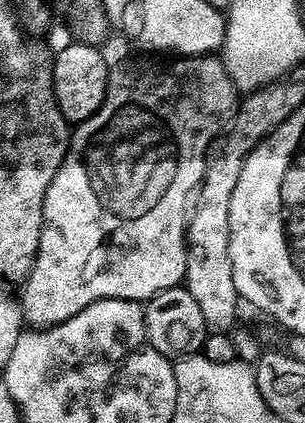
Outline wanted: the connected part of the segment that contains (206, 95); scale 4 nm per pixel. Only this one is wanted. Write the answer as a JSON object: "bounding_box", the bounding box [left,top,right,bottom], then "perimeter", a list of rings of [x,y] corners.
{"bounding_box":[20,55,240,329],"perimeter":[[[207,55],[204,57],[178,57],[177,59],[170,59],[167,65],[161,65],[161,60],[150,59],[154,61],[122,61],[118,66],[109,70],[106,78],[106,94],[102,100],[102,105],[98,110],[92,114],[87,121],[77,122],[76,128],[73,130],[70,146],[66,152],[66,157],[60,163],[60,167],[56,171],[56,175],[52,179],[52,183],[48,183],[48,191],[44,195],[44,207],[42,208],[42,230],[40,231],[40,247],[34,256],[34,265],[30,268],[30,274],[27,275],[26,280],[21,282],[20,289],[22,289],[22,297],[20,296],[20,304],[22,307],[22,319],[27,326],[36,329],[45,329],[48,325],[59,325],[64,323],[64,319],[72,319],[72,315],[76,315],[80,311],[84,311],[84,307],[88,307],[97,301],[103,301],[109,297],[119,297],[125,301],[137,301],[145,303],[150,298],[155,297],[160,291],[165,289],[179,288],[186,279],[186,222],[188,220],[188,210],[192,205],[192,198],[195,196],[198,184],[202,182],[202,176],[206,170],[206,154],[210,152],[210,146],[214,144],[216,138],[231,124],[232,118],[240,104],[239,90],[235,89],[234,81],[230,77],[230,73],[226,70],[226,65],[223,63],[221,56]]]}

